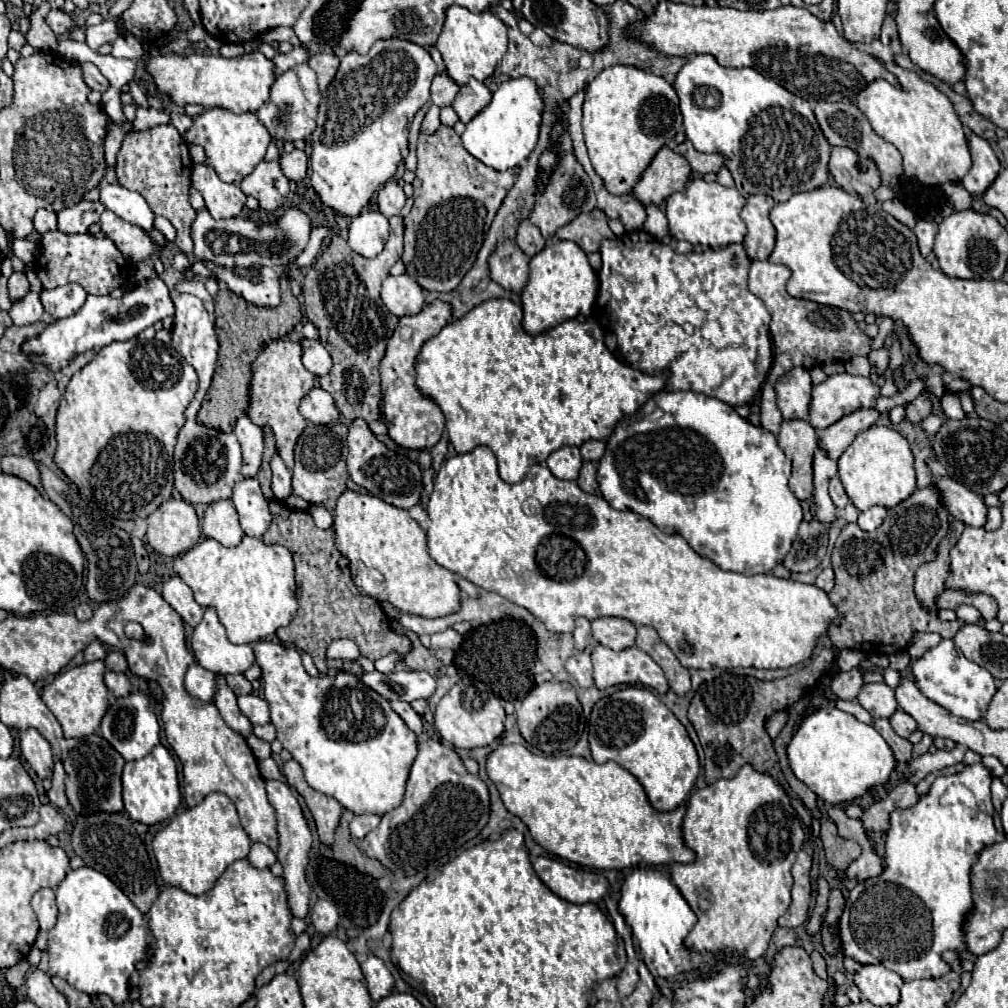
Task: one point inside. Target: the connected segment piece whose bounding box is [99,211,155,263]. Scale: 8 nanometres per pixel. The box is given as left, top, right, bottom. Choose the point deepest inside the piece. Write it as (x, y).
(130, 240)

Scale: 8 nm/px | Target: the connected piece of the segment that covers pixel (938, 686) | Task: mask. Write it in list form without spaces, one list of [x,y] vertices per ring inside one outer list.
[[[941,639],[939,645],[931,647],[923,657],[911,661],[911,667],[915,683],[925,697],[939,703],[949,713],[969,721],[977,721],[985,715],[987,705],[997,689],[995,679],[989,675],[989,671],[985,671],[977,663],[971,663],[963,653],[959,653],[959,647],[951,639]]]

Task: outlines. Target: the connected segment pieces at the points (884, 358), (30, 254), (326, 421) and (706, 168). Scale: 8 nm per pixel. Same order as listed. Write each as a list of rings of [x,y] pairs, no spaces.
[[[881,347],[881,349],[873,351],[873,353],[869,353],[869,361],[875,365],[877,375],[883,375],[885,369],[887,369],[887,363],[889,363],[889,349]]]
[[[15,239],[11,243],[11,253],[15,257],[19,257],[23,263],[35,263],[35,259],[37,259],[35,251],[37,251],[37,245],[31,239]]]
[[[313,387],[301,399],[299,411],[307,421],[313,421],[315,425],[331,425],[339,419],[339,411],[333,403],[333,397],[321,387]]]
[[[683,141],[681,145],[673,145],[673,149],[677,151],[677,153],[681,153],[687,161],[689,161],[689,165],[691,165],[691,169],[695,171],[695,173],[701,173],[701,175],[705,175],[705,173],[717,173],[723,165],[725,165],[725,157],[723,157],[723,153],[699,153],[693,145],[691,145],[691,141]]]

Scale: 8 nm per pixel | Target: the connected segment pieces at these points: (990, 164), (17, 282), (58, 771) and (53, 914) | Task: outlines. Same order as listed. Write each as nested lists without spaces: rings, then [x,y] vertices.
[[[967,131],[967,145],[969,145],[973,165],[961,183],[969,193],[977,195],[991,185],[997,171],[1001,169],[1001,163],[993,153],[991,145],[987,145],[987,141],[983,141],[983,137],[975,135],[973,131]]]
[[[13,273],[9,277],[9,297],[11,299],[21,299],[25,293],[29,291],[29,281],[25,277],[25,273]]]
[[[60,760],[54,761],[52,787],[47,791],[47,797],[53,805],[57,805],[63,813],[69,811],[69,801],[65,793],[65,777],[64,766]]]
[[[39,889],[33,895],[31,907],[39,919],[39,925],[43,931],[49,931],[57,921],[57,905],[55,905],[55,893],[53,889]]]

